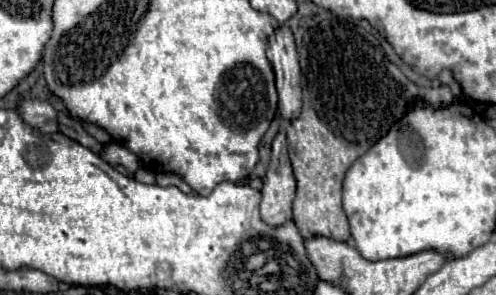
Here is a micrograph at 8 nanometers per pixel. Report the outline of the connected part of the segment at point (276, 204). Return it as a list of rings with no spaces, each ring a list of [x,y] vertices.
[[[280,129],[272,141],[272,161],[268,165],[262,187],[262,203],[260,203],[262,221],[270,227],[278,227],[290,221],[294,193],[296,193],[296,181],[288,159],[286,131]]]

